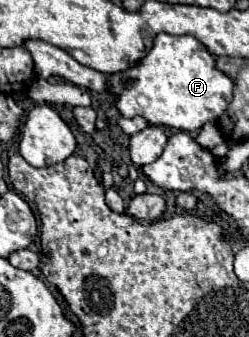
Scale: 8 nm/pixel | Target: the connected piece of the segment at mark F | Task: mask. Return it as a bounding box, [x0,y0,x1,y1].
[111,33,233,133]

